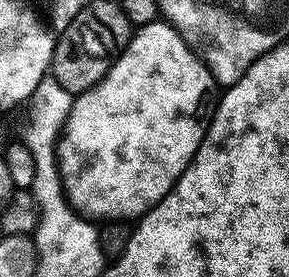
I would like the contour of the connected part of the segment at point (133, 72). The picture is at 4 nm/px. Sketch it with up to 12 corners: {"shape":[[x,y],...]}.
{"shape":[[166,20],[72,100],[68,205],[148,213],[190,167],[217,82]]}

